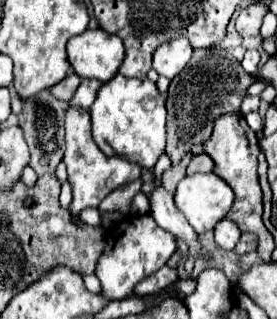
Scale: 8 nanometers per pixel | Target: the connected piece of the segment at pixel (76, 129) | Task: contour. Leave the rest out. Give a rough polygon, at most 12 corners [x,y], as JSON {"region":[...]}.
{"region":[[67,110],[69,212],[99,202],[141,176],[107,158],[91,138],[89,112]]}

